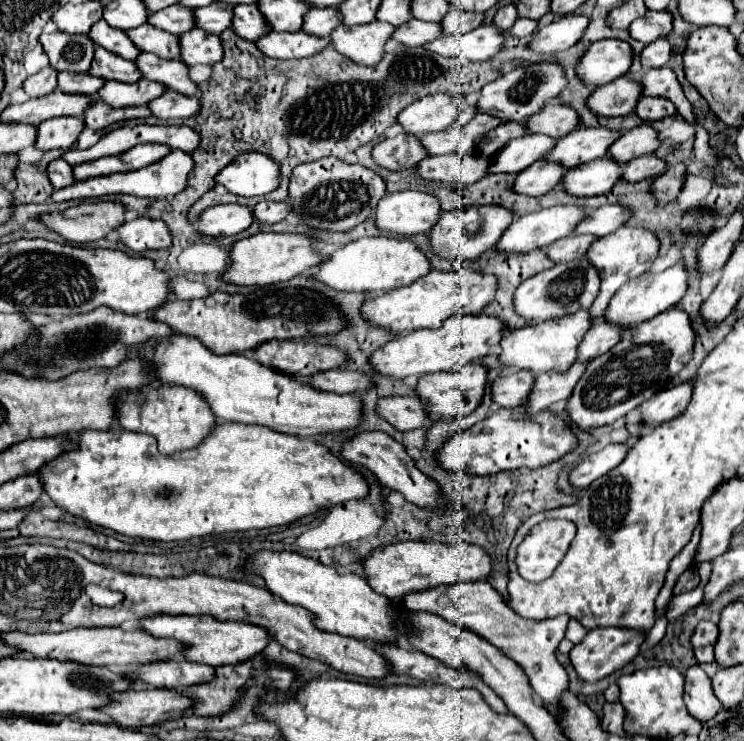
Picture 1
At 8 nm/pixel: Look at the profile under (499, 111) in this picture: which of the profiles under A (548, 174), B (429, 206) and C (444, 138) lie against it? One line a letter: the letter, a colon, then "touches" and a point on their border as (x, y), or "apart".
A: apart
B: apart
C: touches (489, 115)

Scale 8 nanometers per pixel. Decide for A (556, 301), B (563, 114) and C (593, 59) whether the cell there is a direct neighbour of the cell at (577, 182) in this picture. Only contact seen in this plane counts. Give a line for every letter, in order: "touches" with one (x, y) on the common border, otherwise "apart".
A: apart
B: apart
C: apart

